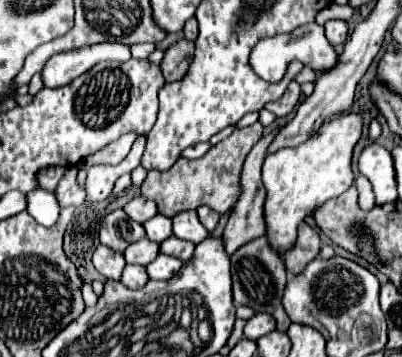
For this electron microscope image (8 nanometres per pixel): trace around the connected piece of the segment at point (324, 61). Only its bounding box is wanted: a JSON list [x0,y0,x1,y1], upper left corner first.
[250,25,338,83]

